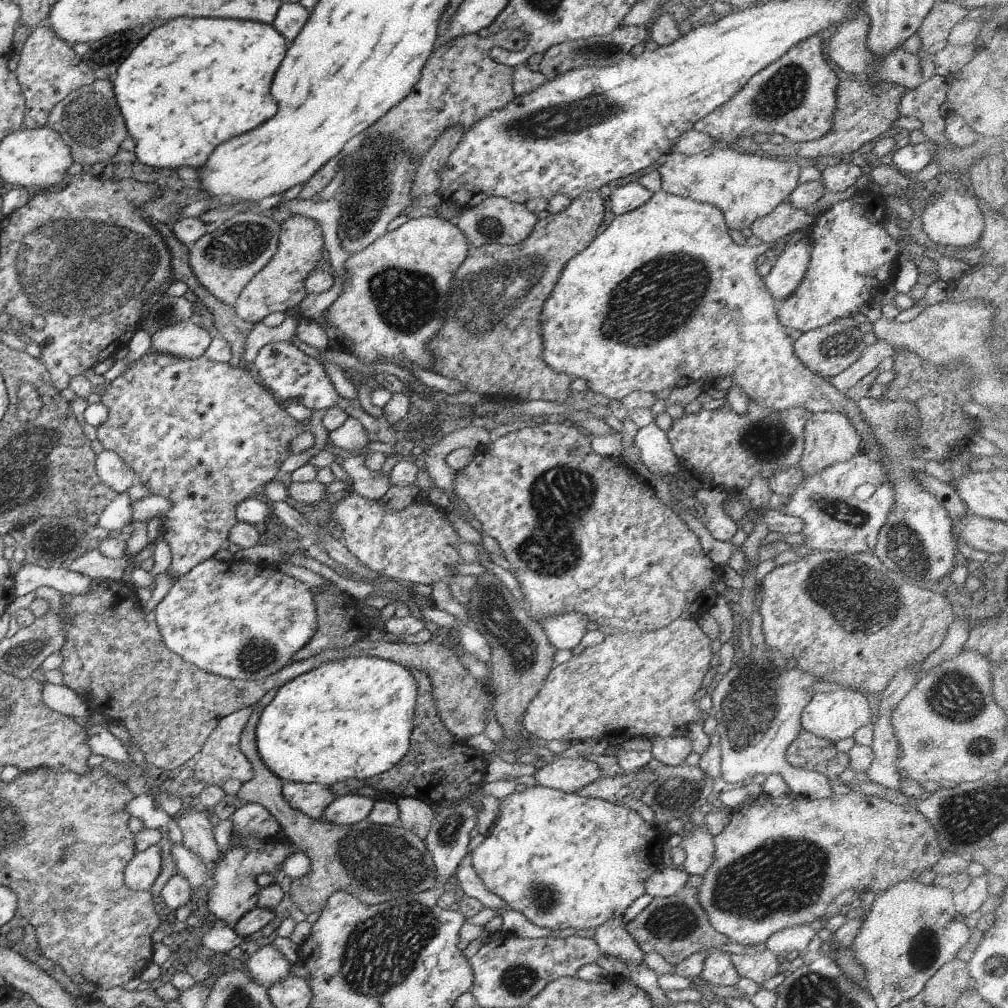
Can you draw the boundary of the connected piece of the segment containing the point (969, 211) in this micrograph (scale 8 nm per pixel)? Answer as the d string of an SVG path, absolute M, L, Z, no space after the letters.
M951 182L948 189L946 189L934 203L926 205L926 209L922 214L922 228L926 232L926 236L942 246L942 248L957 249L959 246L970 246L980 240L986 222L984 215L975 198L967 194L965 189L956 182Z

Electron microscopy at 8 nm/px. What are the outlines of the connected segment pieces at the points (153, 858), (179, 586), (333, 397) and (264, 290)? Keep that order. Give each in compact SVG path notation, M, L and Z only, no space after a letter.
M161 845L138 851L125 868L125 883L133 891L149 891L160 874Z
M206 559L204 562L197 564L192 570L183 574L178 581L172 586L166 597L157 604L156 622L160 634L163 636L164 644L177 655L180 655L184 660L196 665L202 670L223 676L231 679L266 681L266 679L282 670L285 666L292 663L292 656L301 648L304 648L317 631L317 604L313 590L300 579L286 574L280 569L276 569L276 565L267 563L255 564L243 562L242 560L218 561Z
M289 342L268 343L260 349L256 359L253 360L251 370L256 374L256 378L269 390L275 394L276 400L282 405L286 398L294 398L300 404L306 406L311 411L321 408L338 407L349 417L360 419L366 427L370 426L369 415L362 409L358 399L346 399L340 395L330 381L330 377L324 371L318 359L305 354L300 348Z
M295 214L280 224L281 233L276 254L242 289L234 304L237 316L254 324L261 325L267 314L286 313L288 310L296 308L307 295L305 281L309 274L322 264L327 255L324 249L322 227L316 220L305 215Z

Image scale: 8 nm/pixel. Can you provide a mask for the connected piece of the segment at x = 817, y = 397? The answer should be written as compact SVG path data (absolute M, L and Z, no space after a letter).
M660 189L653 193L651 199L642 206L635 208L632 212L616 215L614 221L581 253L573 256L559 276L553 291L541 307L541 314L538 322L543 324L543 357L545 363L553 368L553 371L572 375L577 381L579 378L590 380L590 391L600 392L610 396L611 403L616 409L621 409L620 402L624 396L631 392L640 390L642 392L658 392L664 388L684 387L696 382L703 376L712 377L714 381L718 377L732 374L731 386L736 383L743 388L750 401L756 401L761 407L774 407L776 410L786 410L790 407L802 407L810 413L820 411L840 411L850 418L857 433L861 436L861 444L869 460L885 462L891 456L888 449L879 441L875 430L866 424L861 417L858 402L846 397L844 392L839 391L830 385L826 378L815 375L809 368L806 368L800 359L795 355L793 341L789 337L789 331L782 326L777 315L777 305L770 292L767 292L765 279L758 276L754 258L758 260L760 254L766 253L766 245L762 248L744 248L734 242L728 233L729 226L726 224L724 213L715 206L708 203L701 203L688 197L669 193Z

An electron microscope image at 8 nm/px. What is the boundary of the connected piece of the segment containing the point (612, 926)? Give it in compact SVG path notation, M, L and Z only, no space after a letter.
M623 917L613 918L596 929L594 940L604 955L612 955L628 963L643 964L644 952L627 929Z

